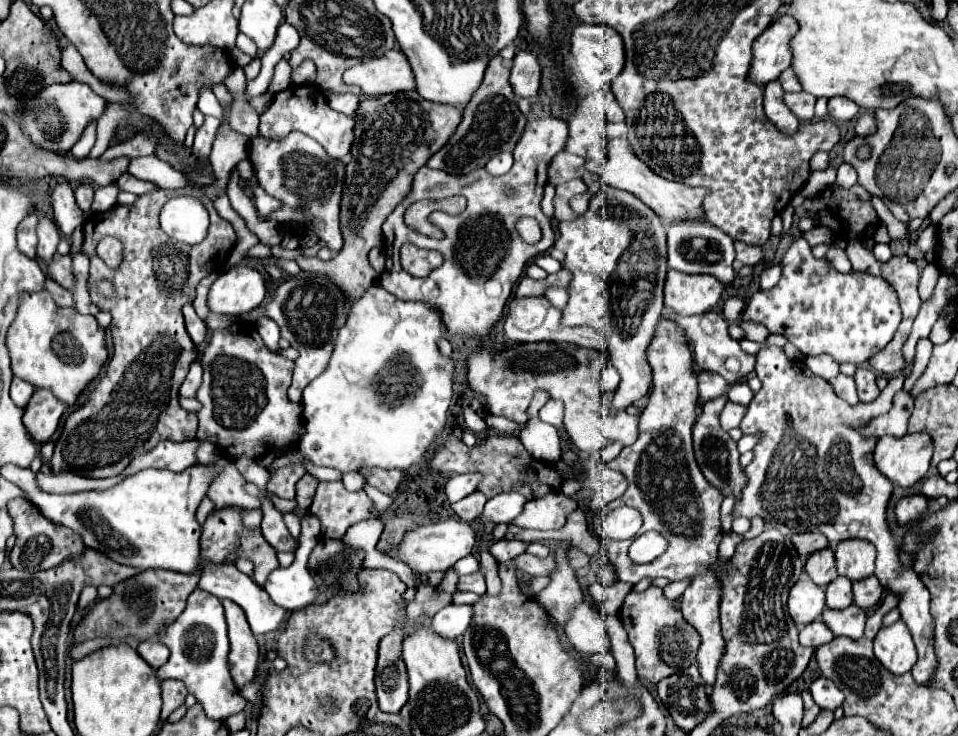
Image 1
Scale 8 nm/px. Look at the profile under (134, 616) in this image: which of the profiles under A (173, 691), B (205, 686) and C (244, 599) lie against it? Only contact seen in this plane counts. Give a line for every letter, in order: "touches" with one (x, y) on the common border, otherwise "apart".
A: apart
B: touches (184, 607)
C: touches (199, 578)

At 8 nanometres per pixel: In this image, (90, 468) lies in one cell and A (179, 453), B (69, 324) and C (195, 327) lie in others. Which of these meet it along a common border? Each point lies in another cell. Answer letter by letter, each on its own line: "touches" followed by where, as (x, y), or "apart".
A: touches (154, 447)
B: touches (104, 367)
C: touches (186, 327)

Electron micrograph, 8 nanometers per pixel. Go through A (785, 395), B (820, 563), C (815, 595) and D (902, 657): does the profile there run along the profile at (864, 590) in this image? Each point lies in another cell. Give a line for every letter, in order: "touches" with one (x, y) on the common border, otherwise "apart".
A: touches (880, 582)
B: apart
C: apart
D: apart

